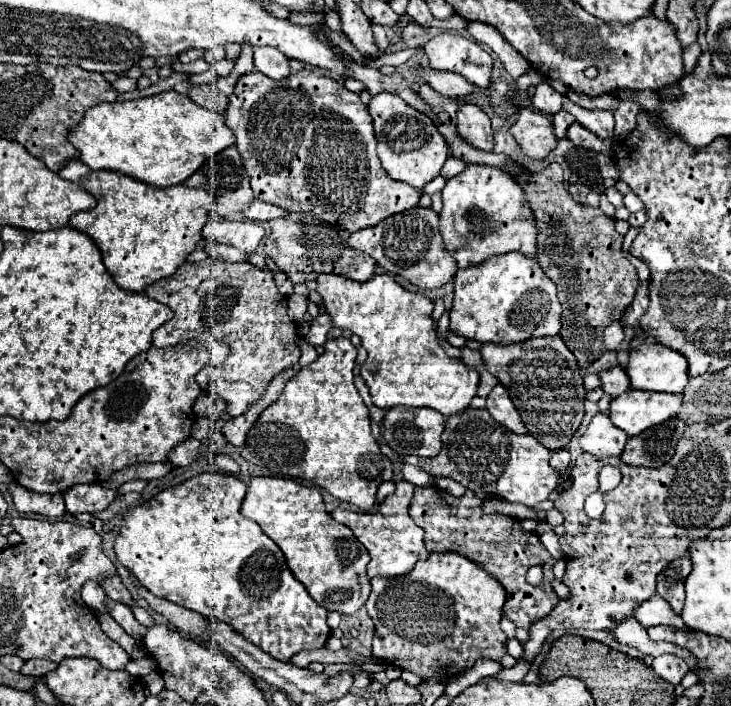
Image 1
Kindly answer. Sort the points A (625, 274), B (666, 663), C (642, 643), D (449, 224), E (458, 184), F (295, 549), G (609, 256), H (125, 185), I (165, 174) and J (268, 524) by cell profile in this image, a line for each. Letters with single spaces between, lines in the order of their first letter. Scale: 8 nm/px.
A G
B
C
D E
F J
H
I

